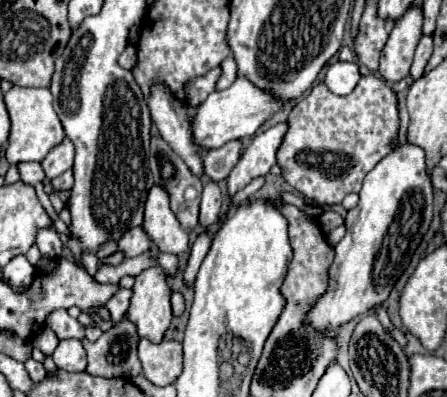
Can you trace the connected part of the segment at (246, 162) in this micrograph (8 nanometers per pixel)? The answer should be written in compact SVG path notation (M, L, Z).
M280 122L266 132L258 134L250 146L244 150L240 162L234 166L234 170L228 176L228 194L234 196L238 190L242 190L250 180L258 176L266 176L270 168L276 164L276 150L286 134L288 126L286 122Z

